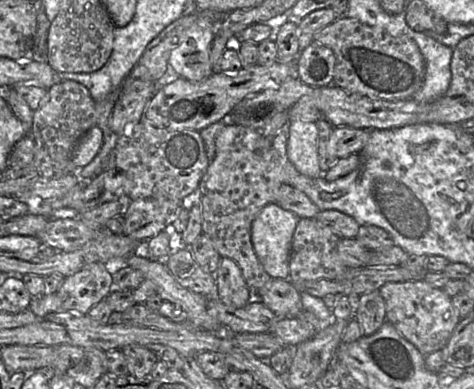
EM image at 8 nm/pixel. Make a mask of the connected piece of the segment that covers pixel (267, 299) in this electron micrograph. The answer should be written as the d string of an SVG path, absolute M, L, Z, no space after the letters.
M272 279L257 293L257 299L279 318L293 318L302 311L301 293L289 280Z

